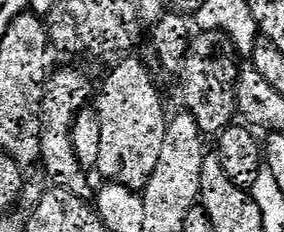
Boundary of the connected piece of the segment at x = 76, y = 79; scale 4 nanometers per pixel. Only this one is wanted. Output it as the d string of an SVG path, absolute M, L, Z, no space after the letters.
M67 68L48 77L44 100L38 113L40 123L40 165L43 166L50 185L63 188L75 194L83 192L87 184L86 173L80 165L74 151L71 137L71 125L75 115L78 115L95 92L95 84L85 76L84 72Z

